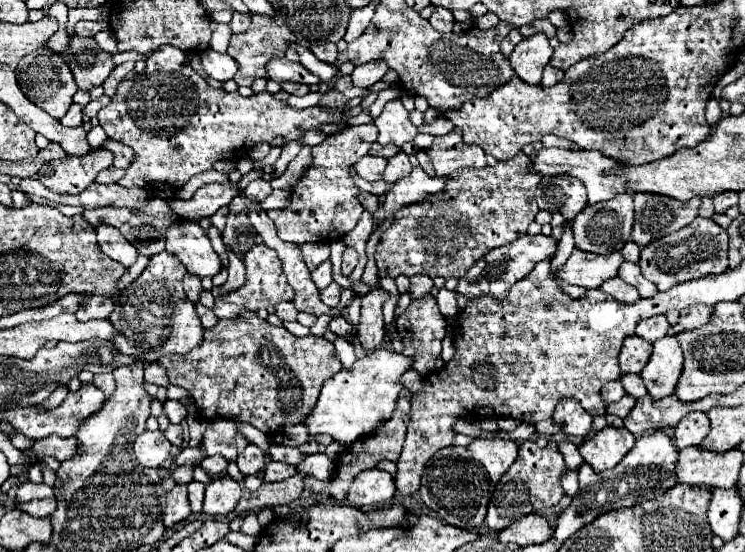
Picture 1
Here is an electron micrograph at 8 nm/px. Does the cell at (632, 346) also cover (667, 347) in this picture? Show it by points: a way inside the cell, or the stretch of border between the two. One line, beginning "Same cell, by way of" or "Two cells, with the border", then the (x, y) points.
Two cells, with the border (641, 374), (641, 371), (643, 371), (645, 365), (647, 365), (647, 363), (649, 362), (649, 357), (651, 357), (651, 353), (653, 350), (652, 344)

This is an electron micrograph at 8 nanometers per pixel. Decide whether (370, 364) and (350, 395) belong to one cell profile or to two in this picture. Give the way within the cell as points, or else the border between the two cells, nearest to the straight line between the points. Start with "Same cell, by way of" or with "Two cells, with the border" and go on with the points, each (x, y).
Same cell, by way of (361, 379)

